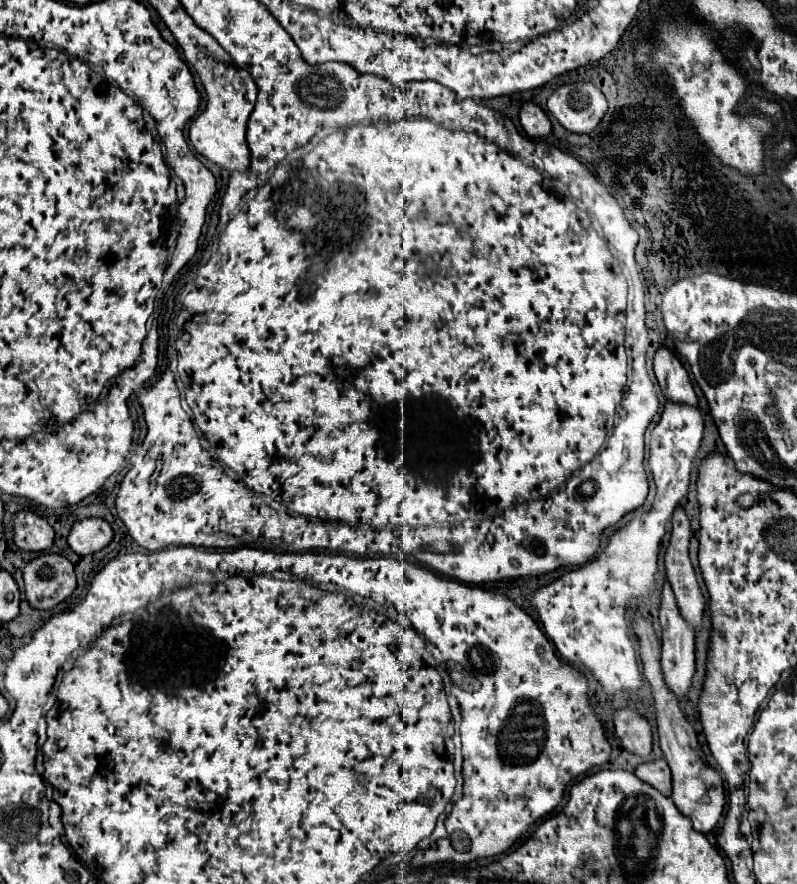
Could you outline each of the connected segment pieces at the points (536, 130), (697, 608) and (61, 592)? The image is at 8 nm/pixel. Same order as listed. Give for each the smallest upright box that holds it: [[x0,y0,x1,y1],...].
[[519,102,551,138],[665,506,705,628],[25,554,77,610]]

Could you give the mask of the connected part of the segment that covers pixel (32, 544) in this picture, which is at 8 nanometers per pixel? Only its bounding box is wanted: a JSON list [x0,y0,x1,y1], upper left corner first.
[13,510,55,552]

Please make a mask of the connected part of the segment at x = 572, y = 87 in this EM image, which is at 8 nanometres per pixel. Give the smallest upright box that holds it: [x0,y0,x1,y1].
[547,84,607,132]

